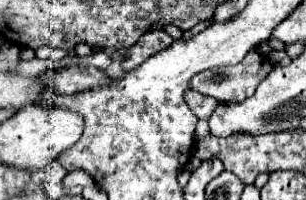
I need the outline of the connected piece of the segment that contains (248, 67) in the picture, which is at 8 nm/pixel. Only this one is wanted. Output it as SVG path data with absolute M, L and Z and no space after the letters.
M251 49L241 63L219 67L219 75L217 67L193 75L191 89L199 91L201 95L215 97L219 103L243 101L255 93L257 85L267 77L271 69L271 59L261 55L257 49Z

